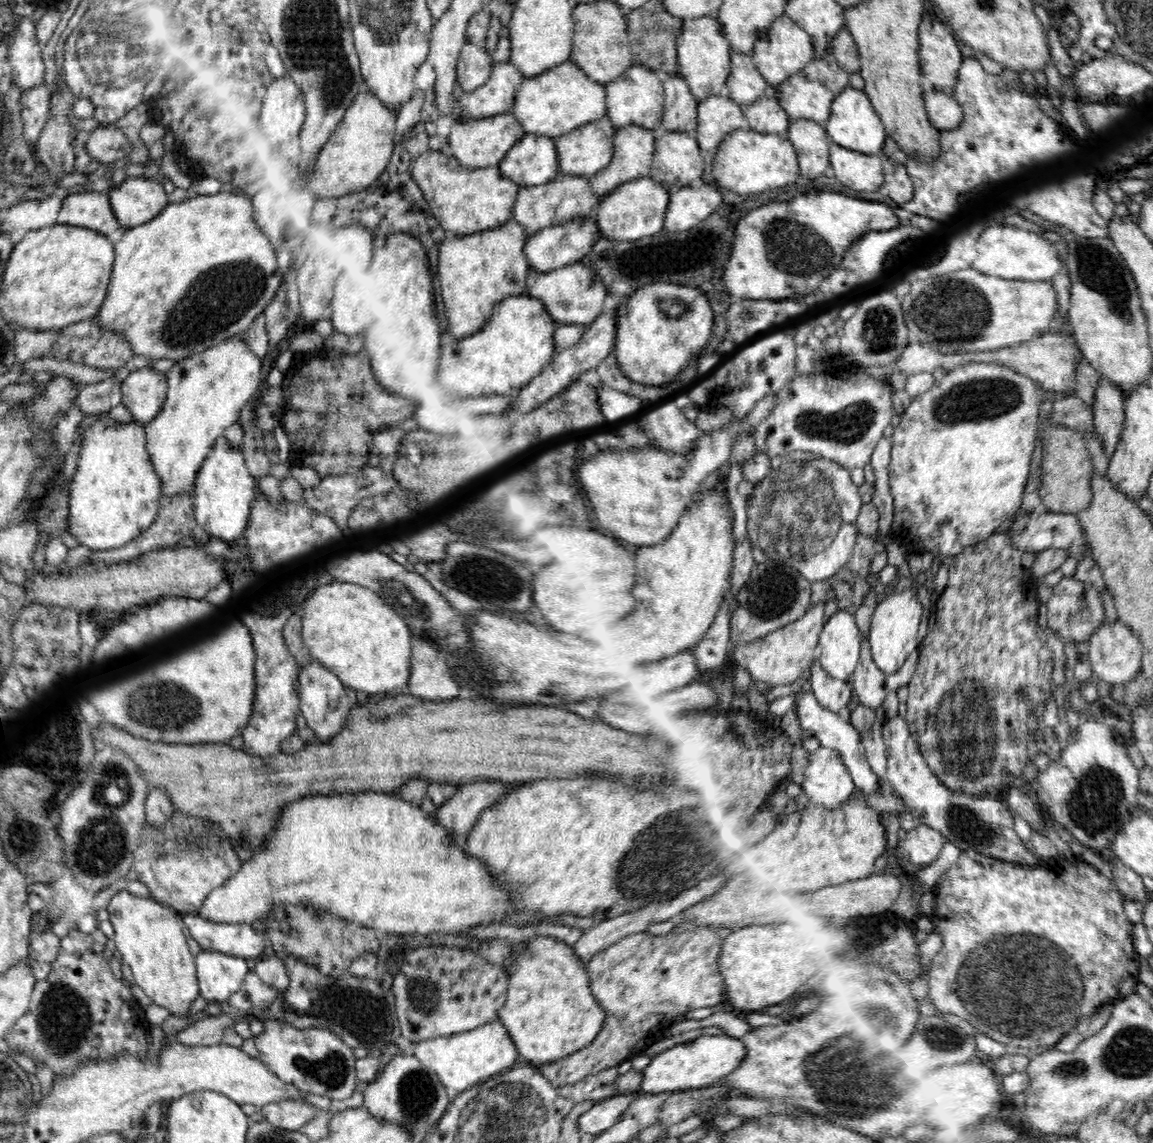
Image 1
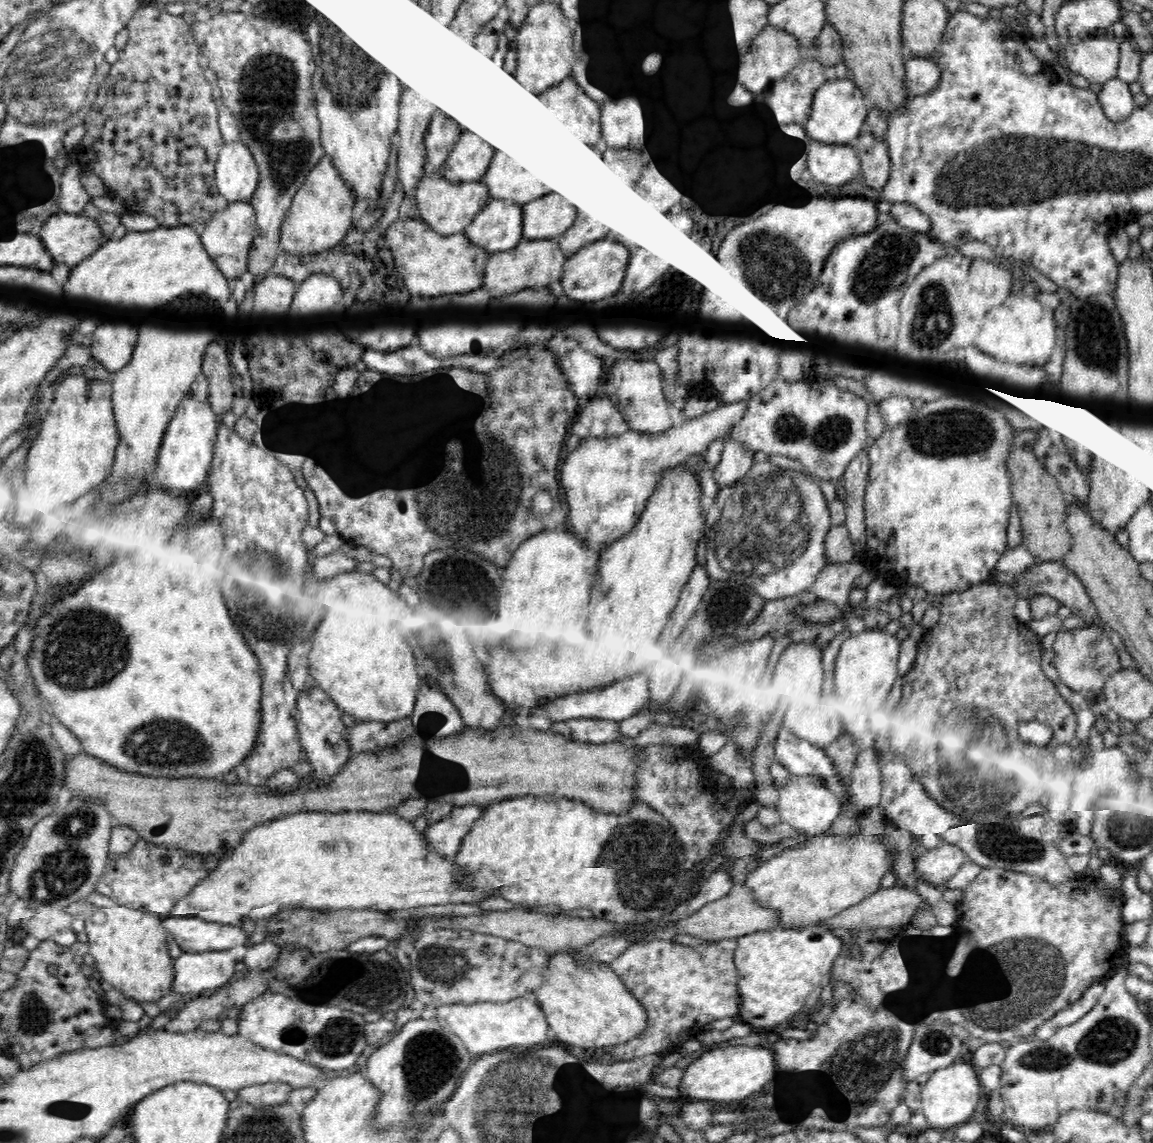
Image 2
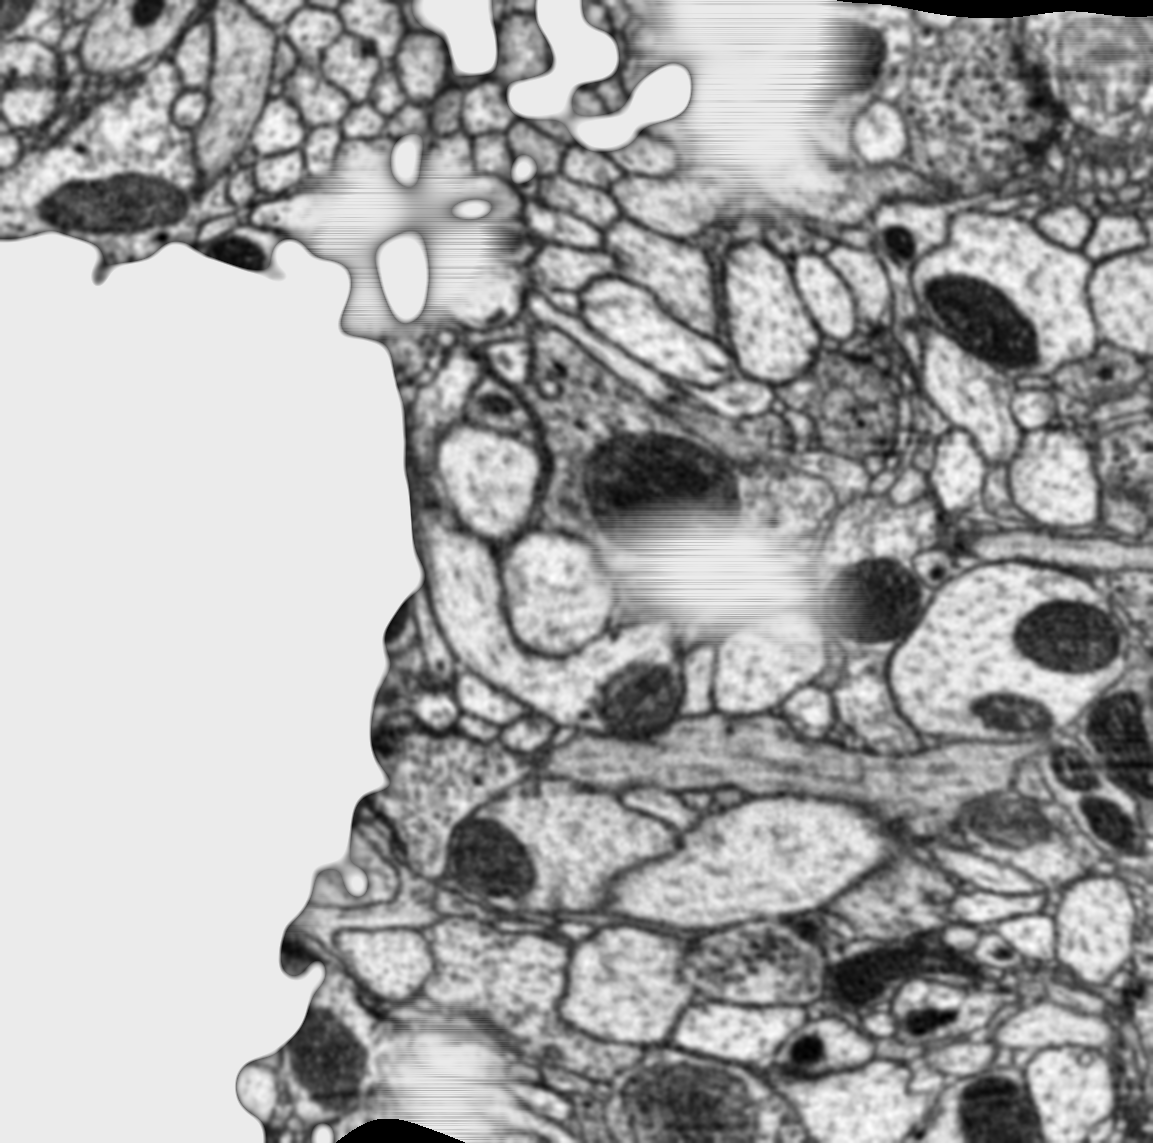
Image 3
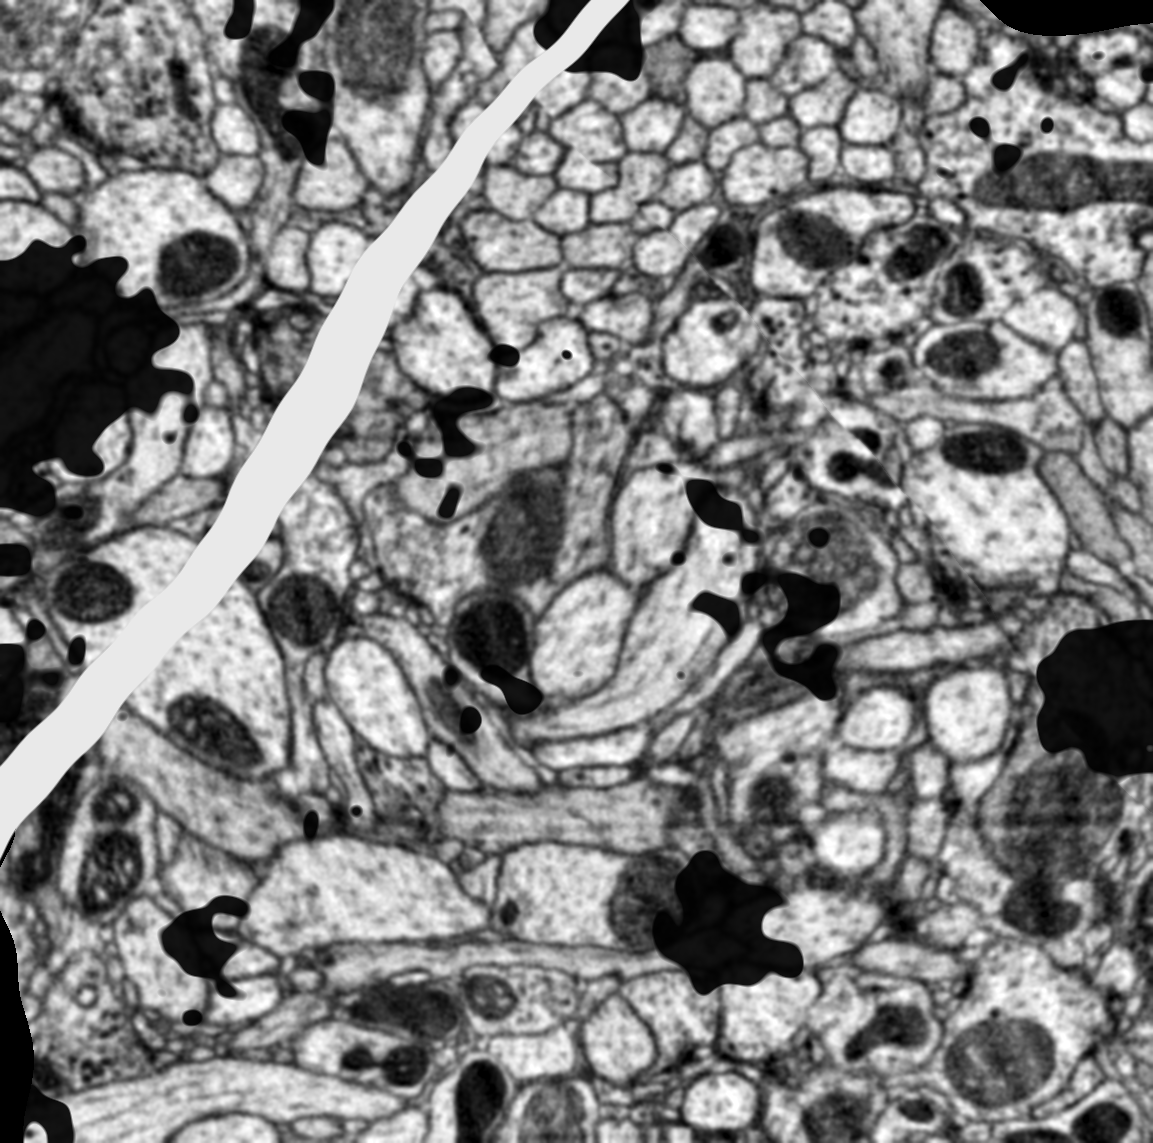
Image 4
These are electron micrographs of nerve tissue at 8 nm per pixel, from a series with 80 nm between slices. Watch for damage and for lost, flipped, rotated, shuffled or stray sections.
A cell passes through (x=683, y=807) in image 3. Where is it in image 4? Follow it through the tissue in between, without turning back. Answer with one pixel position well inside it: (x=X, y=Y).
(x=481, y=885)

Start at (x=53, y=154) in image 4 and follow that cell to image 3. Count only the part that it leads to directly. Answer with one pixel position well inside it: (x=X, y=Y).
(x=1068, y=225)

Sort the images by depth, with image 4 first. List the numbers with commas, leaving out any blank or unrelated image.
4, 2, 1, 3

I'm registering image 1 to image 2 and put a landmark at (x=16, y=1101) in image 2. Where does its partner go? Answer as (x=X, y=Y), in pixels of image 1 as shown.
(x=52, y=1098)

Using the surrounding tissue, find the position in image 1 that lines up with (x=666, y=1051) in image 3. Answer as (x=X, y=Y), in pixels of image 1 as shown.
(x=515, y=1065)

